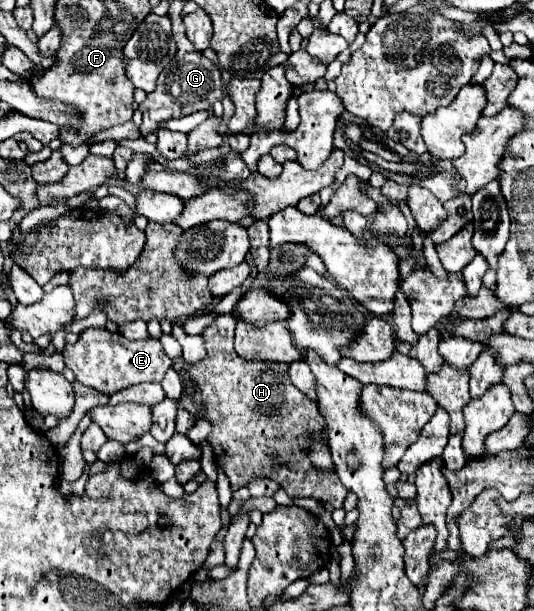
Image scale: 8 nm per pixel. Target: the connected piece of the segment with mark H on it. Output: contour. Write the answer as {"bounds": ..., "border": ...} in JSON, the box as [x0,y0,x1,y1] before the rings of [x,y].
{"bounds":[173,314,347,508],"border":[[[221,314],[203,330],[205,350],[207,356],[195,364],[187,364],[181,356],[173,360],[173,368],[179,378],[189,374],[193,382],[193,392],[181,396],[181,406],[199,418],[199,406],[203,406],[203,418],[213,424],[209,432],[209,444],[213,448],[215,464],[227,474],[231,480],[231,488],[239,490],[247,486],[253,478],[269,478],[275,480],[289,496],[309,496],[315,500],[329,502],[333,508],[343,508],[347,488],[341,484],[333,470],[315,468],[305,454],[311,440],[327,440],[327,424],[319,412],[317,402],[307,398],[301,390],[297,390],[289,380],[289,364],[265,364],[265,362],[247,362],[233,350],[233,334],[235,334],[235,320],[231,314]]]}

